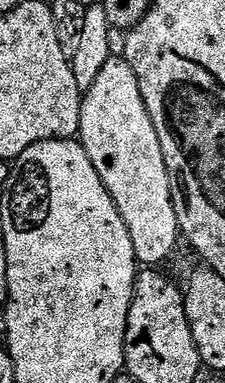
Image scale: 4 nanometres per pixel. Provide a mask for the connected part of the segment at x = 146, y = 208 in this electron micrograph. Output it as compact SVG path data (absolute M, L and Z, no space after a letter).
M123 58L108 60L106 66L102 66L98 78L94 78L94 86L83 93L78 143L86 150L90 162L94 162L94 170L98 170L102 186L106 186L114 206L118 206L118 214L122 214L122 222L126 222L126 230L130 230L130 242L134 246L137 265L160 266L163 260L170 259L176 243L182 240L170 194L170 174L162 158L158 130L154 130L154 122L150 122L142 90L138 90L138 78L134 78L134 70Z

